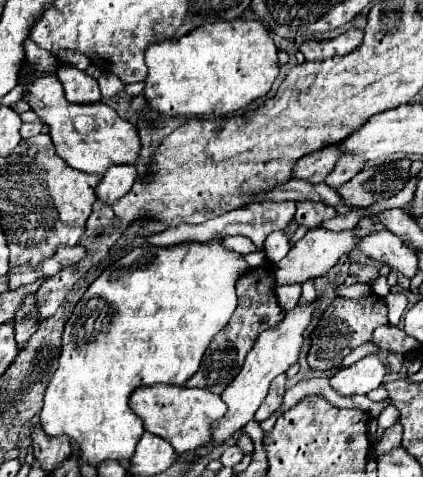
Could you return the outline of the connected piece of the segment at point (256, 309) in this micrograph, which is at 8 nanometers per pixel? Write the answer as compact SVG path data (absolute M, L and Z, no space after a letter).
M266 258L266 262L256 272L254 272L254 268L250 268L244 276L240 276L240 280L236 282L238 308L234 310L230 322L212 338L198 372L186 382L188 388L206 388L214 394L222 394L222 390L226 390L226 386L240 372L242 362L244 362L246 354L252 350L258 334L264 332L266 328L278 324L284 318L284 310L280 308L276 292L274 292L276 284L272 278L272 268L274 268L274 262Z

